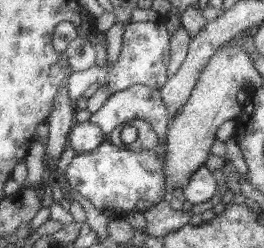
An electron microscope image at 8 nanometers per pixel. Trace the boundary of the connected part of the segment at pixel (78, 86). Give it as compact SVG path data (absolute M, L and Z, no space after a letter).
M166 20L129 22L125 25L122 35L122 48L118 60L113 66L93 66L88 70L72 72L68 75L66 86L71 101L81 100L81 94L85 95L91 87L93 91L97 87L109 85L110 93L117 93L128 87L141 84L158 90L167 82L167 65L169 65L169 39L167 39Z

